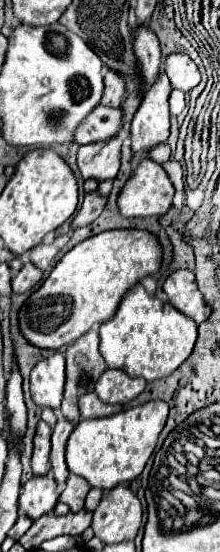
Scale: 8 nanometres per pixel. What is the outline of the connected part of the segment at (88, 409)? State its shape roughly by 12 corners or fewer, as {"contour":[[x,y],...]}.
{"contour":[[97,393],[79,399],[81,419],[109,417],[121,405],[103,403]]}

